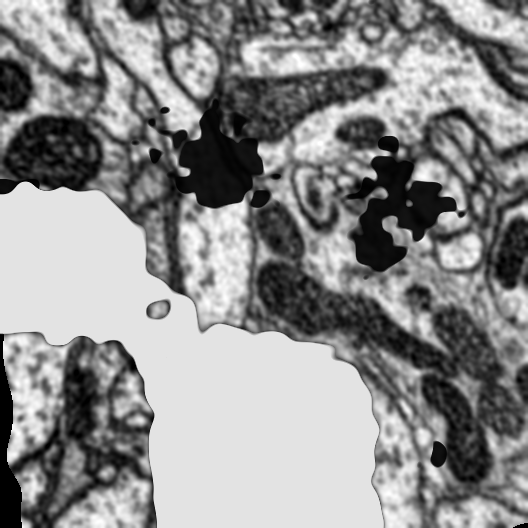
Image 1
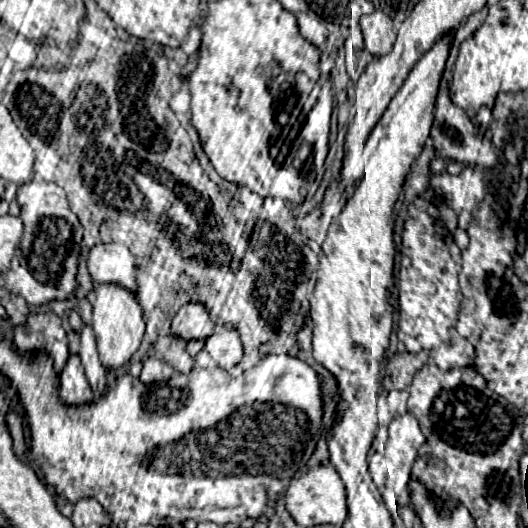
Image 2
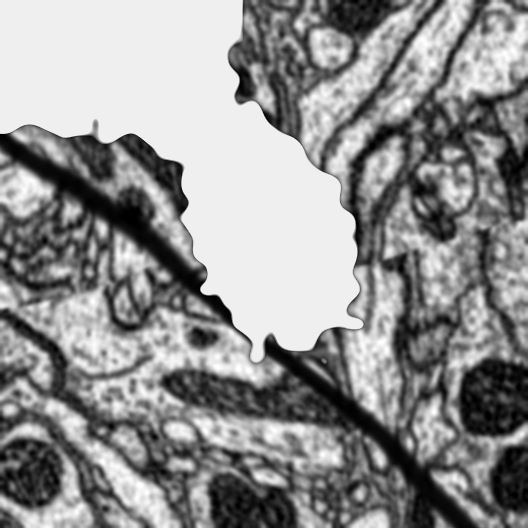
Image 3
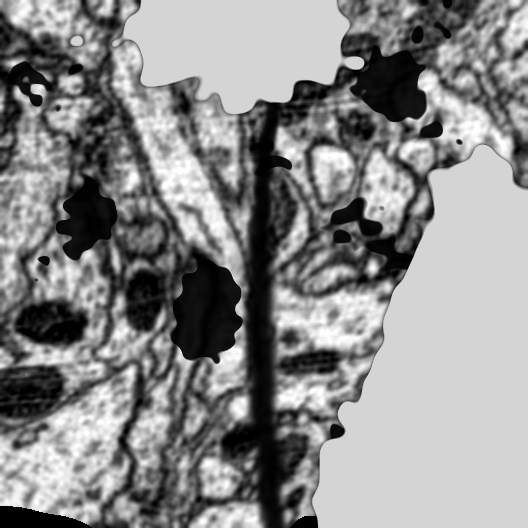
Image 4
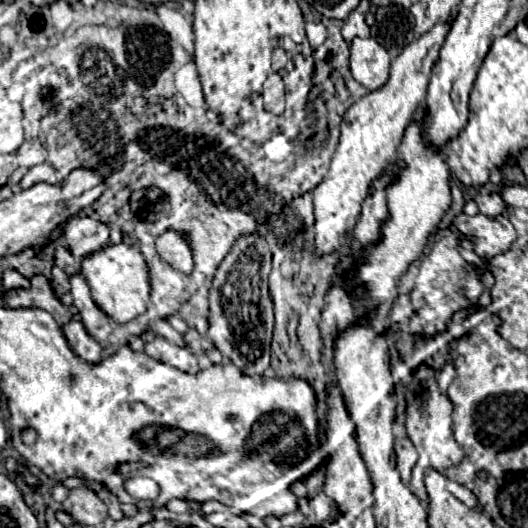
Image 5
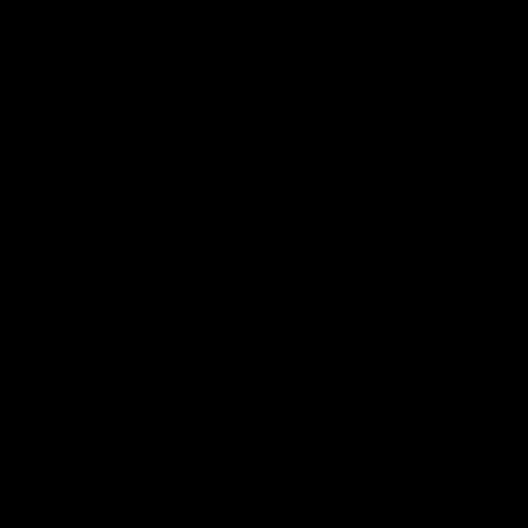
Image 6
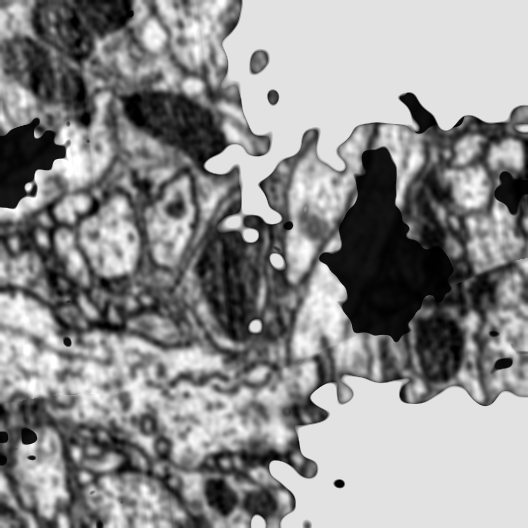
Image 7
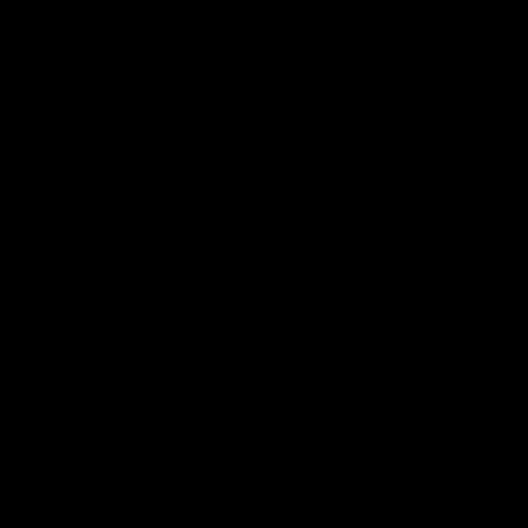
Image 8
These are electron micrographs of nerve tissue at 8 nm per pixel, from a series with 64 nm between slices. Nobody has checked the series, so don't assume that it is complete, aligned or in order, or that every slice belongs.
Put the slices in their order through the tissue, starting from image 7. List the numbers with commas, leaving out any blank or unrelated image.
7, 4, 5, 3, 1, 2

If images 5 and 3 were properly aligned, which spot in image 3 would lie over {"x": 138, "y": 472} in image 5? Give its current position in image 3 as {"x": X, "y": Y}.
{"x": 174, "y": 416}

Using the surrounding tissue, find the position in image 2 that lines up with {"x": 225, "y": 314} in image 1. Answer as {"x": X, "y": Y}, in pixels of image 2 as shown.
{"x": 346, "y": 255}

